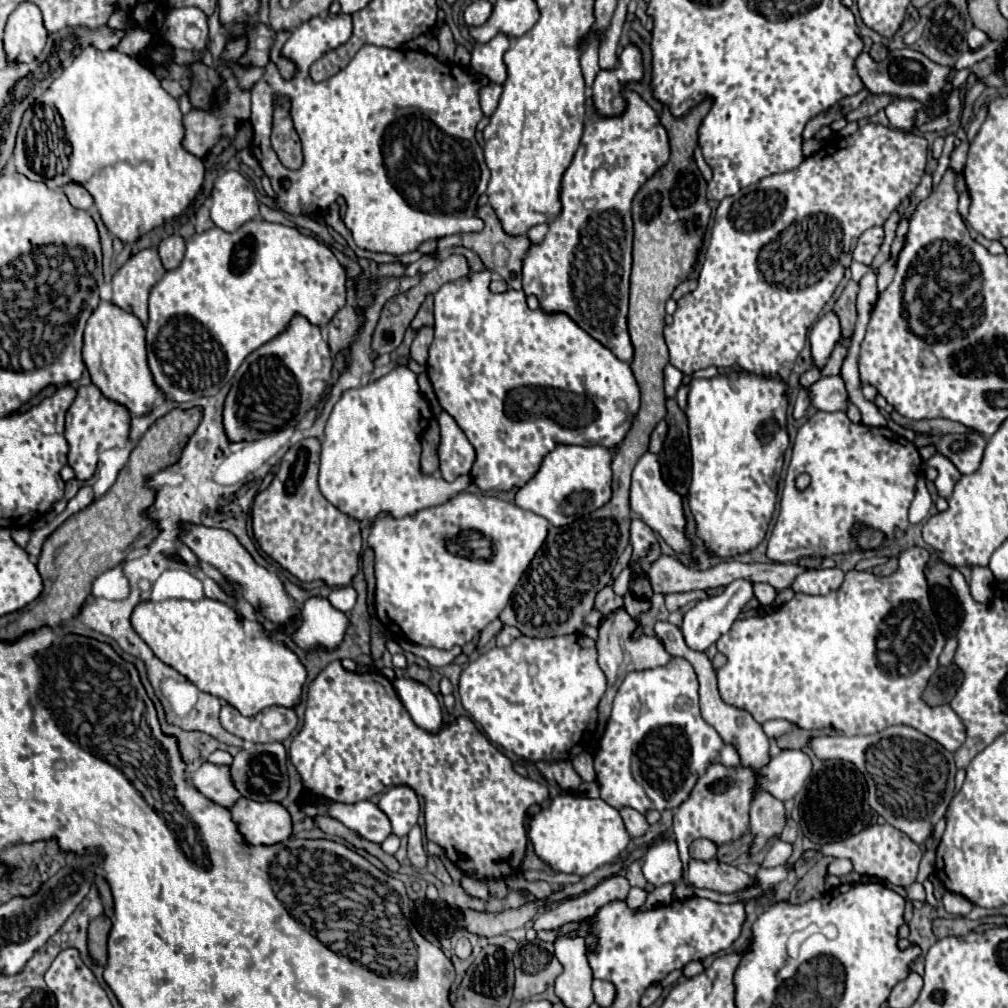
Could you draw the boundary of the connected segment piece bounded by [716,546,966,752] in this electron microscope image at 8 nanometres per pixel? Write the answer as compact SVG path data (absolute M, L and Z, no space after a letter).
M908 548L900 554L898 562L898 570L890 576L874 576L872 572L858 572L858 570L852 570L846 574L842 586L834 592L830 592L828 596L808 596L808 594L794 594L794 598L786 604L782 604L774 614L766 614L766 616L760 616L760 618L746 618L746 620L736 620L732 624L732 628L716 642L716 648L718 652L722 652L728 662L718 670L718 690L720 690L720 696L726 704L732 704L736 708L742 708L742 710L748 710L756 722L764 724L766 720L776 720L776 718L782 718L782 720L788 720L792 724L798 724L800 728L806 728L806 730L820 730L820 728L836 728L840 730L842 734L846 736L860 736L860 734L876 734L888 726L894 726L894 724L906 724L906 726L912 726L916 730L920 730L922 734L926 734L928 738L940 742L944 748L948 748L950 752L958 750L960 744L966 740L966 728L962 724L962 720L956 716L956 712L952 712L952 708L948 704L944 706L928 706L924 700L922 700L922 692L926 690L926 684L930 680L930 676L936 672L938 668L938 656L944 648L944 634L938 626L938 620L932 612L932 606L930 606L930 596L928 596L928 584L926 584L926 578L924 578L924 566L928 562L930 554L928 550L924 548Z

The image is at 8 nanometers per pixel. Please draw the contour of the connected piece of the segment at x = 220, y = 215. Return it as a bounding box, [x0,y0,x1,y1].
[210,170,258,232]

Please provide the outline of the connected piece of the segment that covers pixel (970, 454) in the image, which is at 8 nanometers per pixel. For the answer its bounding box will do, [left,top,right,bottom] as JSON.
[914,432,986,474]

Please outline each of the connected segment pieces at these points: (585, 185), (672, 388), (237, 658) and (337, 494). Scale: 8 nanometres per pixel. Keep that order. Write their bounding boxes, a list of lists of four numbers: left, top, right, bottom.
[[522,90,670,362],[664,364,684,398],[130,598,306,716],[318,366,470,526]]

